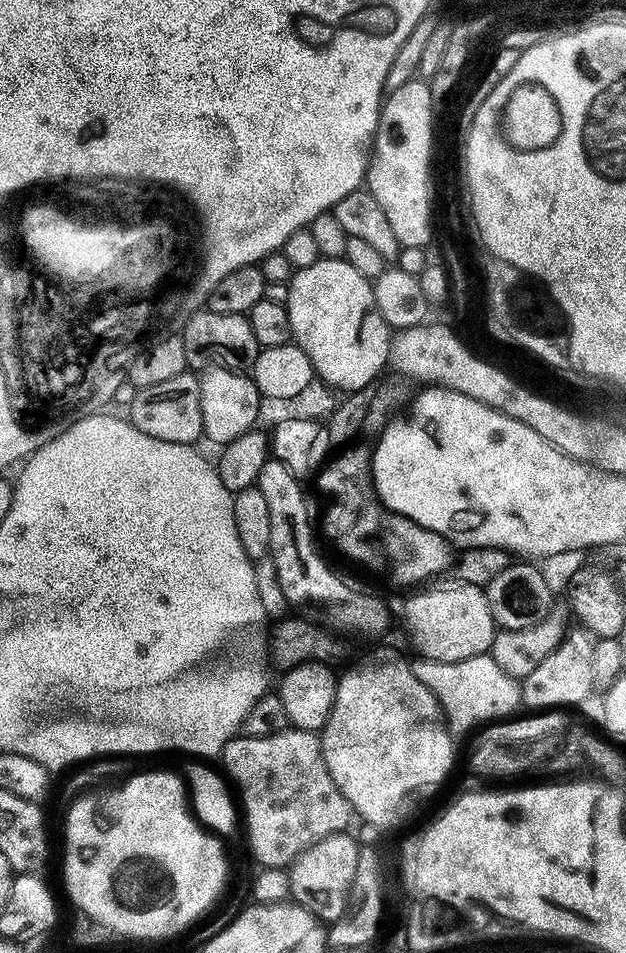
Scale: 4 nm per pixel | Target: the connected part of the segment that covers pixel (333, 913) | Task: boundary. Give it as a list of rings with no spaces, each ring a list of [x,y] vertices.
[[[336,832],[333,836],[327,836],[316,844],[311,844],[302,855],[291,865],[289,871],[290,882],[292,883],[291,899],[300,904],[303,908],[310,909],[321,922],[335,922],[344,916],[348,909],[348,895],[352,892],[352,883],[358,870],[358,858],[362,851],[361,845],[356,845],[356,840],[348,832]]]

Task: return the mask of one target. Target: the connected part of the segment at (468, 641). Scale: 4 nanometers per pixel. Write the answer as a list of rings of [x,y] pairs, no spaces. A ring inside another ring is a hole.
[[[449,582],[445,588],[428,586],[408,604],[408,636],[419,655],[428,660],[440,662],[462,662],[466,658],[483,656],[491,649],[492,639],[498,631],[498,625],[493,616],[493,608],[488,600],[487,591],[478,584]]]

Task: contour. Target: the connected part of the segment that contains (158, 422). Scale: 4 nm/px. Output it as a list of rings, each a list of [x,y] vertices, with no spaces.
[[[187,371],[158,386],[139,389],[132,403],[127,405],[126,412],[129,412],[127,415],[130,422],[138,430],[142,430],[142,434],[150,434],[150,438],[162,438],[162,442],[195,445],[196,439],[204,436],[200,376]]]

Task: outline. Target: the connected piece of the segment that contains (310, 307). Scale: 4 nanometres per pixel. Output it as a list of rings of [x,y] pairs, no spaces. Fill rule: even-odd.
[[[321,258],[318,262],[314,262],[314,266],[306,266],[305,268],[293,271],[292,279],[288,284],[288,313],[290,314],[290,326],[292,327],[292,338],[294,343],[303,350],[306,358],[310,358],[312,363],[312,371],[325,384],[333,389],[339,390],[344,388],[345,393],[356,392],[358,389],[373,383],[383,368],[388,364],[388,350],[390,347],[390,329],[387,322],[382,318],[382,314],[378,310],[378,306],[374,302],[374,290],[372,289],[373,281],[362,278],[362,274],[358,274],[358,270],[354,270],[354,266],[350,266],[348,261],[343,258]]]

